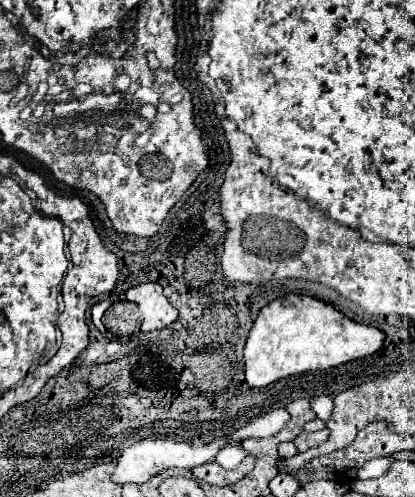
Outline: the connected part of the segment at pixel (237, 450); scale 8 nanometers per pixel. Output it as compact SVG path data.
M225 445L225 447L217 453L215 461L221 463L225 469L233 469L233 467L237 467L239 461L245 459L245 455L247 455L247 453L245 453L239 445Z

